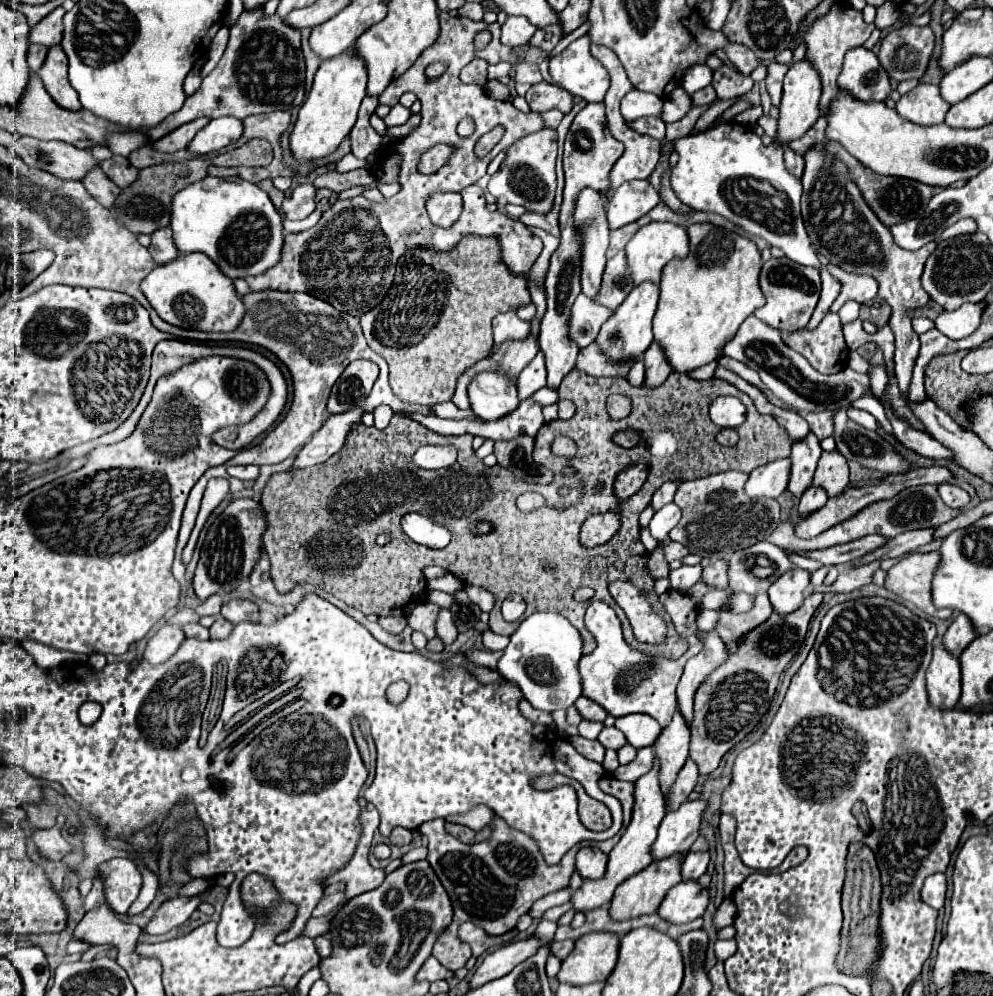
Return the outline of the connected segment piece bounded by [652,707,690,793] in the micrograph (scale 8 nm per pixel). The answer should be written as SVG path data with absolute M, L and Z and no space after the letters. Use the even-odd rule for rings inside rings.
M676 707L672 721L662 729L656 743L652 745L652 749L660 761L658 777L660 777L660 787L664 789L664 793L666 793L668 785L672 785L672 777L676 777L676 773L686 763L688 745L690 745L690 729L688 729L688 723L682 717L680 709Z

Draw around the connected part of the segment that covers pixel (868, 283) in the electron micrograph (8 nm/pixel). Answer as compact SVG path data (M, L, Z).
M826 265L826 269L842 283L842 291L832 305L832 311L838 311L844 305L844 301L850 301L850 299L854 299L858 303L864 303L864 305L870 305L874 301L876 291L878 291L878 285L876 285L874 277L846 273L844 269L840 269L836 265Z

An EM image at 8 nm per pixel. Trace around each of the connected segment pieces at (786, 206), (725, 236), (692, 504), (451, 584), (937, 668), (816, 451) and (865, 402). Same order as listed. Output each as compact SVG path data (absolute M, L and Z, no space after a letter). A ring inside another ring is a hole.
M734 121L716 125L698 135L674 139L672 147L679 160L670 173L670 185L684 205L696 211L722 215L746 233L758 235L772 247L782 249L788 259L822 269L800 215L802 183L786 171L780 147L766 147L748 125ZM750 181L770 183L778 193L764 193L758 185L752 187Z
M710 223L690 225L688 237L688 257L670 261L662 269L660 299L654 315L654 341L678 373L690 373L718 359L740 323L764 305L764 295L758 287L762 261L754 241Z
M722 471L716 475L708 475L702 479L694 479L694 481L684 481L678 485L676 495L674 495L674 503L682 509L682 519L680 523L670 531L670 539L682 543L690 553L700 555L700 557L712 557L712 559L720 559L726 557L730 553L734 553L736 549L746 549L750 545L754 545L756 541L766 539L780 523L780 505L776 499L760 499L760 503L744 497L744 481L748 479L746 473L742 471Z
M447 573L440 579L427 581L427 587L429 590L440 590L452 594L463 587L463 582L451 573Z
M942 645L934 647L934 657L926 671L926 691L928 691L930 705L938 709L954 709L960 699L960 663Z
M812 431L804 439L792 443L792 453L790 453L792 467L790 467L788 489L794 495L800 497L804 493L804 489L812 483L820 453L822 453L820 441L818 441L818 437Z
M868 391L863 395L863 397L860 397L860 399L856 399L851 405L854 405L854 407L858 407L858 409L865 410L874 415L874 417L878 419L878 423L882 423L884 431L886 431L886 433L892 433L892 427L890 427L890 423L888 423L888 419L886 419L884 407L873 396L871 391Z

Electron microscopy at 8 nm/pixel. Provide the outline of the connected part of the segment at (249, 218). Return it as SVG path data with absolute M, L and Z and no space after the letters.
M204 177L200 181L194 181L186 185L182 191L178 191L172 199L172 215L170 215L170 229L174 233L174 243L180 253L206 253L218 267L228 275L234 277L248 277L258 275L264 269L270 269L280 259L280 249L284 241L282 233L282 215L272 205L266 191L262 191L256 183L250 183L246 179L234 177Z

